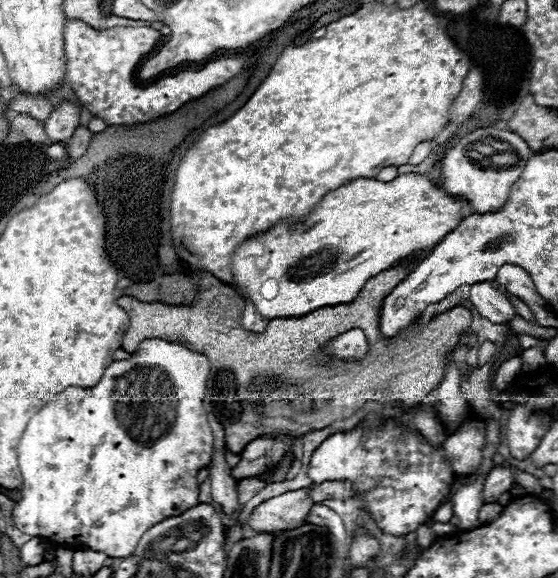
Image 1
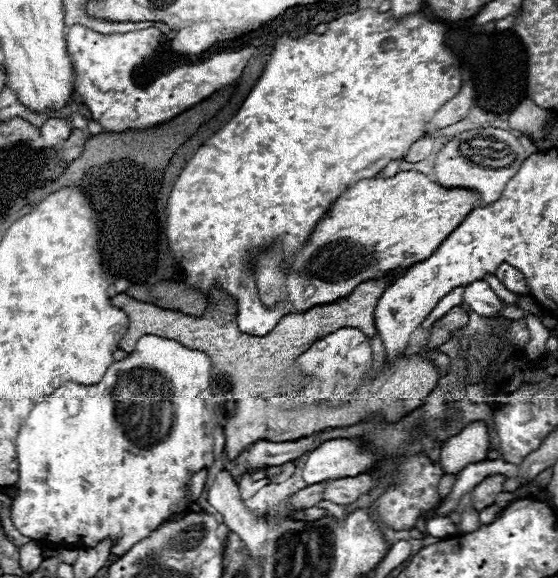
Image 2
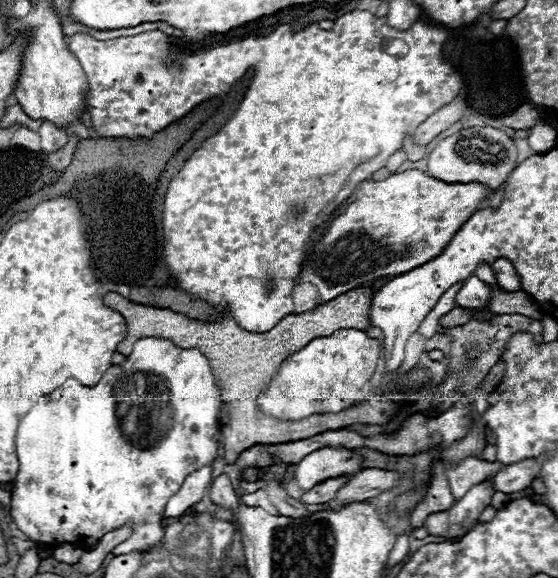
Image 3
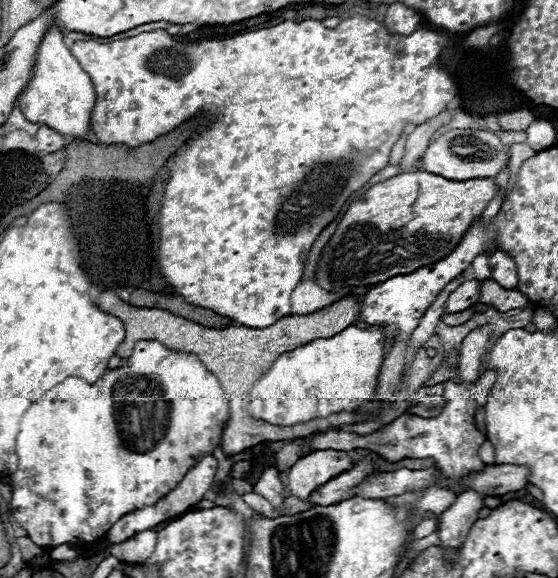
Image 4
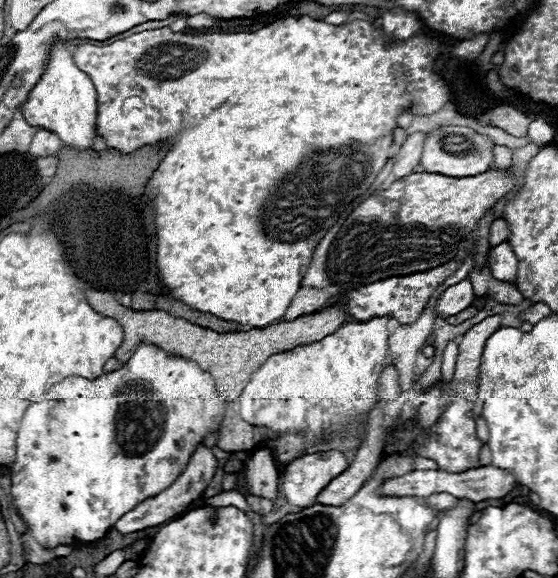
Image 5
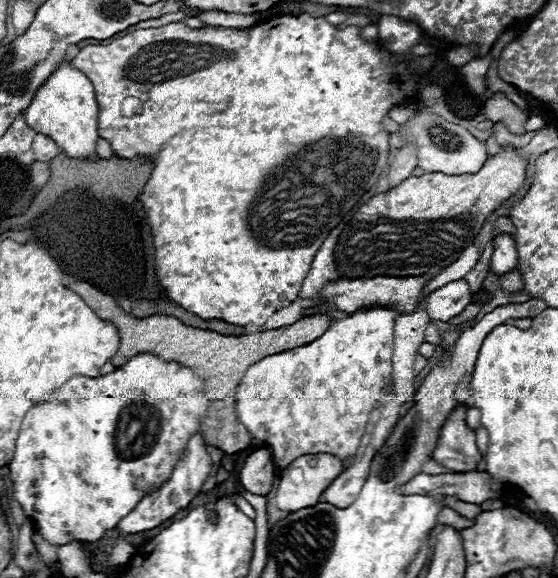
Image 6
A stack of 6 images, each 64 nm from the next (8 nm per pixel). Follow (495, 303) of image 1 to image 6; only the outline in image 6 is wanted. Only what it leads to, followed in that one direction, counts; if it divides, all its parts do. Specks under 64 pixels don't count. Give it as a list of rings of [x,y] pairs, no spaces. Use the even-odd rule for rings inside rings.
[[[464,280],[450,282],[424,298],[424,310],[432,322],[448,322],[458,316],[472,300],[470,286]]]

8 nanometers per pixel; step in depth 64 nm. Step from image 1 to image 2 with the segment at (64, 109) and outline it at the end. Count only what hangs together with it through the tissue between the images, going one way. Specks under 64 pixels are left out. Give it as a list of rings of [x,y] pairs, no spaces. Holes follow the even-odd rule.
[[[48,118],[44,122],[44,126],[40,128],[40,136],[44,140],[44,148],[50,148],[50,150],[56,150],[64,144],[64,140],[68,140],[72,128],[70,128],[70,122],[64,120],[64,118]]]

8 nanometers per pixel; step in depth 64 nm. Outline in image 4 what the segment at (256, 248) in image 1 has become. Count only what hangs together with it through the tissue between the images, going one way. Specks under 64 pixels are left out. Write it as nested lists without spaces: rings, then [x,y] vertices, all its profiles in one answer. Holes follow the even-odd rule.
[[[406,172],[392,176],[380,184],[374,184],[362,200],[352,202],[352,206],[342,216],[334,236],[326,244],[318,272],[316,282],[324,290],[340,292],[350,286],[372,286],[378,282],[384,282],[398,274],[410,274],[422,266],[430,266],[434,262],[440,262],[458,246],[462,240],[462,234],[472,226],[472,222],[484,212],[488,202],[498,194],[498,184],[494,178],[472,178],[472,180],[446,180],[442,176],[430,174],[430,172]]]

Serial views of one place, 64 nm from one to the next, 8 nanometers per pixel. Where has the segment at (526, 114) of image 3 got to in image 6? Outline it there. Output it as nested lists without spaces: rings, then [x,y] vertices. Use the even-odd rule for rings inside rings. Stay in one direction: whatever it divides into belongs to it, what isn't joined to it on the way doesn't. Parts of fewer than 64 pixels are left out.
[[[502,92],[492,94],[484,106],[482,106],[482,114],[492,120],[492,122],[502,122],[510,128],[510,132],[524,132],[524,122],[526,122],[526,114],[512,102],[508,100]]]

